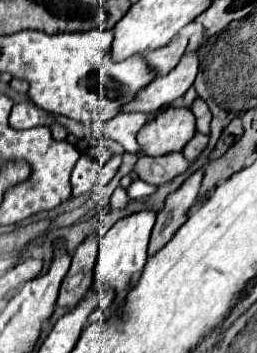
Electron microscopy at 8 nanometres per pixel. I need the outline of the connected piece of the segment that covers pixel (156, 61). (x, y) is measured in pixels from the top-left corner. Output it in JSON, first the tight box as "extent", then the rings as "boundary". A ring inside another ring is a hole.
{"extent":[146,36,188,76],"boundary":[[[178,36],[170,44],[156,48],[154,52],[148,52],[146,62],[154,68],[154,72],[158,72],[158,76],[164,76],[166,72],[170,72],[180,62],[180,58],[184,56],[186,44],[188,44],[188,38]]]}

